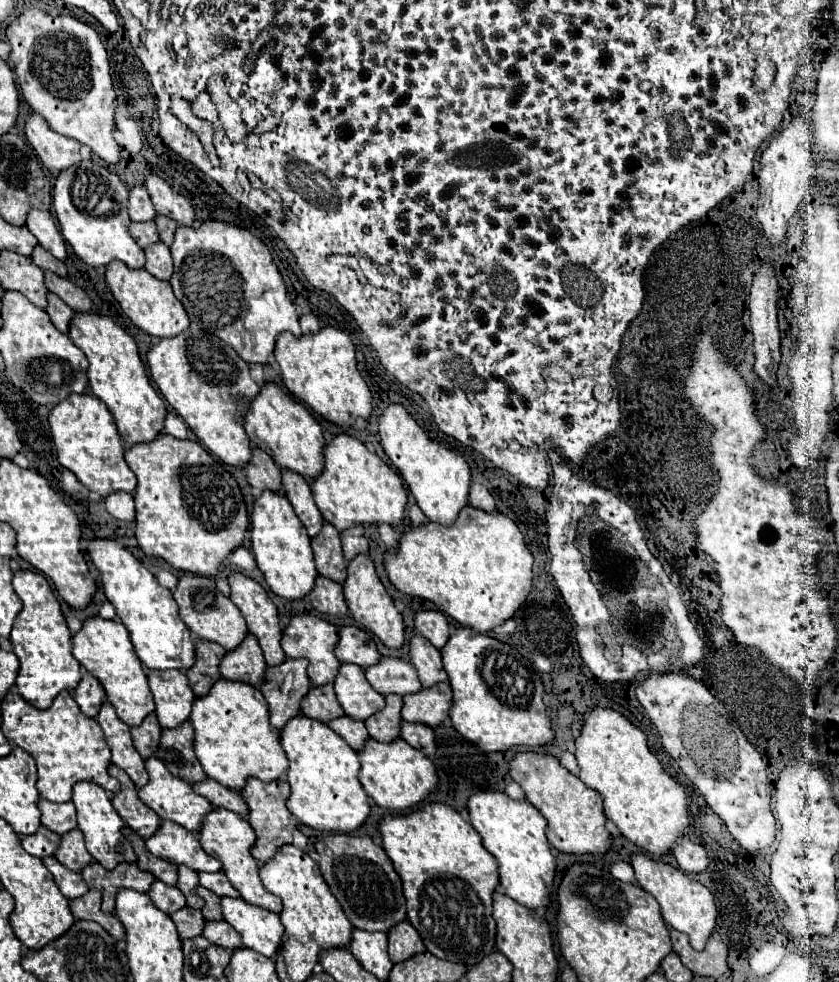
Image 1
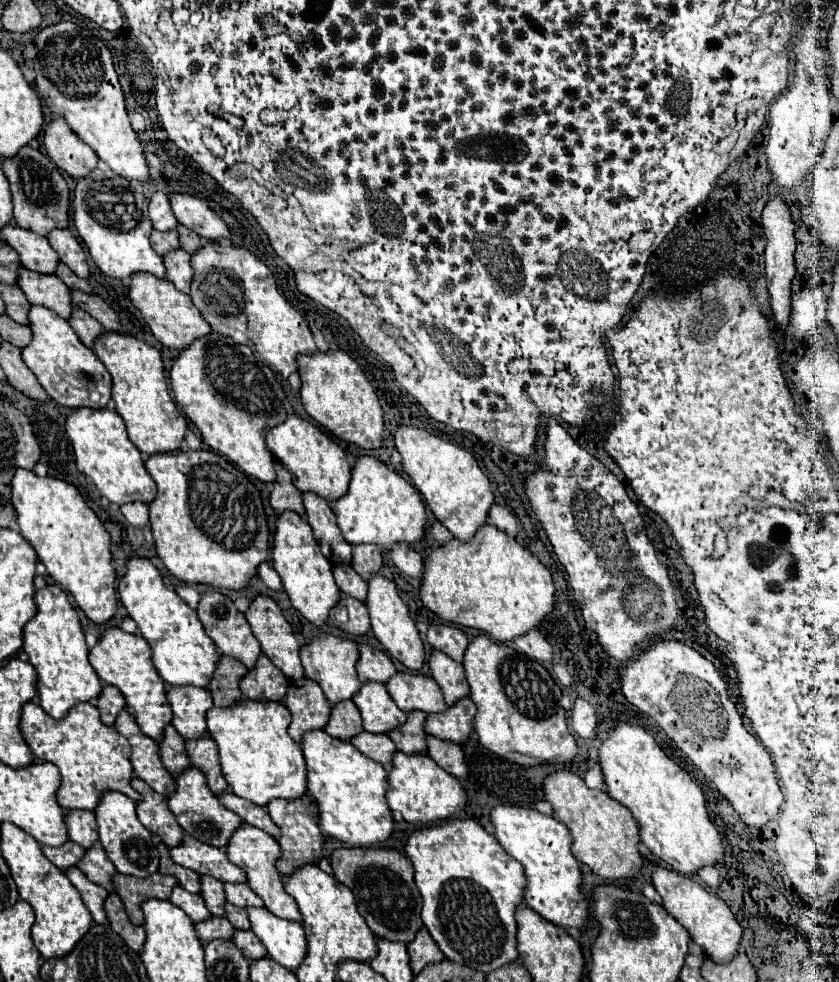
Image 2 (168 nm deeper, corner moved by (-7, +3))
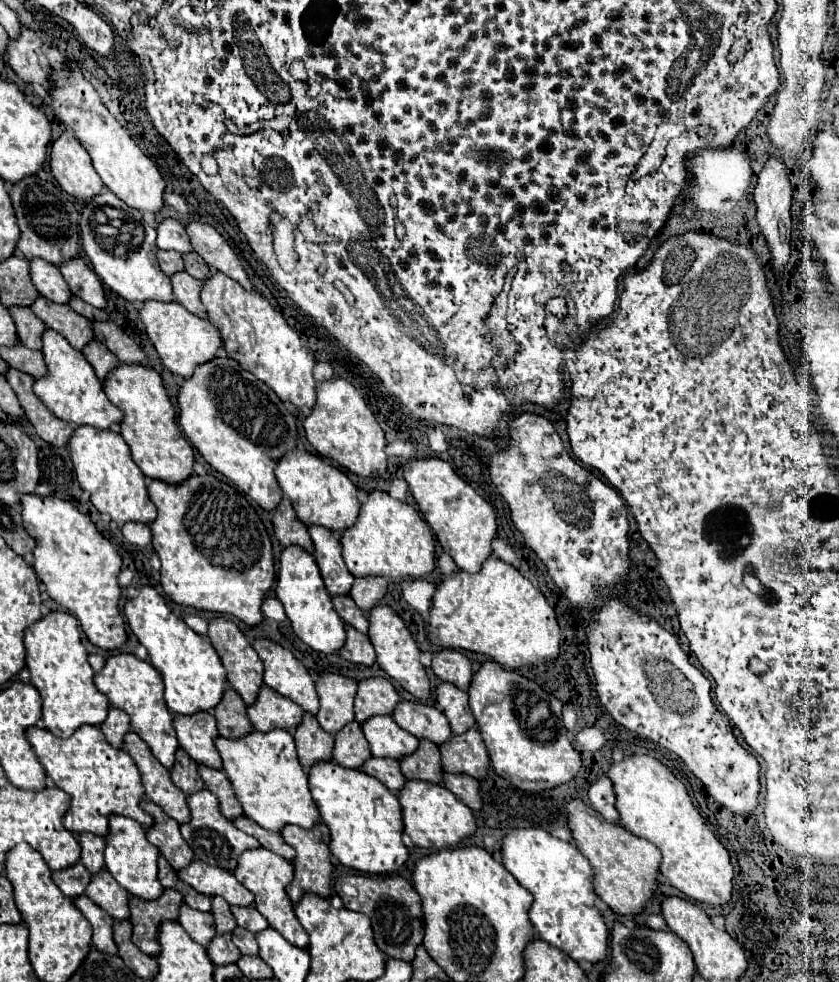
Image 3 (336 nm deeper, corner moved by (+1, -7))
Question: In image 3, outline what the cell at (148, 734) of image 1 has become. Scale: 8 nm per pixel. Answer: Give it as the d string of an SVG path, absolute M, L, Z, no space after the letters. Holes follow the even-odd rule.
M177 748L175 764L169 770L169 774L171 774L173 784L181 788L185 794L193 794L205 786L197 774L197 762L191 760L183 748Z

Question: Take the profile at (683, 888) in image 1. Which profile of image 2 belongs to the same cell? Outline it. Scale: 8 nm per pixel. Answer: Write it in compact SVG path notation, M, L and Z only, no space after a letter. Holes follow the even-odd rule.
M655 866L655 868L653 868L653 886L655 886L655 890L661 894L665 910L667 910L675 920L679 920L679 924L683 924L683 926L689 930L693 942L695 942L697 946L701 946L703 952L705 952L707 956L711 956L713 962L725 964L725 962L733 960L733 956L735 956L737 950L739 950L741 938L743 938L743 928L741 928L741 924L735 920L735 916L731 914L729 906L727 906L719 896L709 894L709 892L707 892L699 882L695 882L693 878L683 876L683 874L677 874L677 872L667 870L667 868L661 868L661 866Z

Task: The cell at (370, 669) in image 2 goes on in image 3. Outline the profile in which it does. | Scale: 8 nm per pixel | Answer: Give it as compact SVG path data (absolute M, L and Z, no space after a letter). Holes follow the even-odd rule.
M365 678L359 682L355 696L355 720L365 722L373 714L391 714L397 702L399 694L387 678Z

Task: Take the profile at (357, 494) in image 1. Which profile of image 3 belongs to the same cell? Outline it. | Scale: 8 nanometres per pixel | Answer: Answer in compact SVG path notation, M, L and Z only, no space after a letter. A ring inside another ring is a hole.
M373 490L367 494L355 524L341 532L341 546L343 546L343 560L353 576L387 576L391 580L401 580L407 576L421 578L435 568L435 544L427 522L419 516L419 512L411 504L395 500L381 490Z

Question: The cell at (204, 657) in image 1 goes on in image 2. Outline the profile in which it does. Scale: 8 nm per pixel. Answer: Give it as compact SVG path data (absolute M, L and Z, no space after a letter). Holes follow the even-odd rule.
M221 656L217 664L217 672L213 674L213 680L209 684L209 692L213 696L215 706L227 708L243 700L243 694L239 690L239 680L241 676L245 676L245 672L247 668L241 662L229 656Z

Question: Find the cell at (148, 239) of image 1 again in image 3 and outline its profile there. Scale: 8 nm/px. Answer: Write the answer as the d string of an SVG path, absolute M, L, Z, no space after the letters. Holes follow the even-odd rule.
M157 250L157 262L167 276L183 270L183 258L179 252L173 250Z

